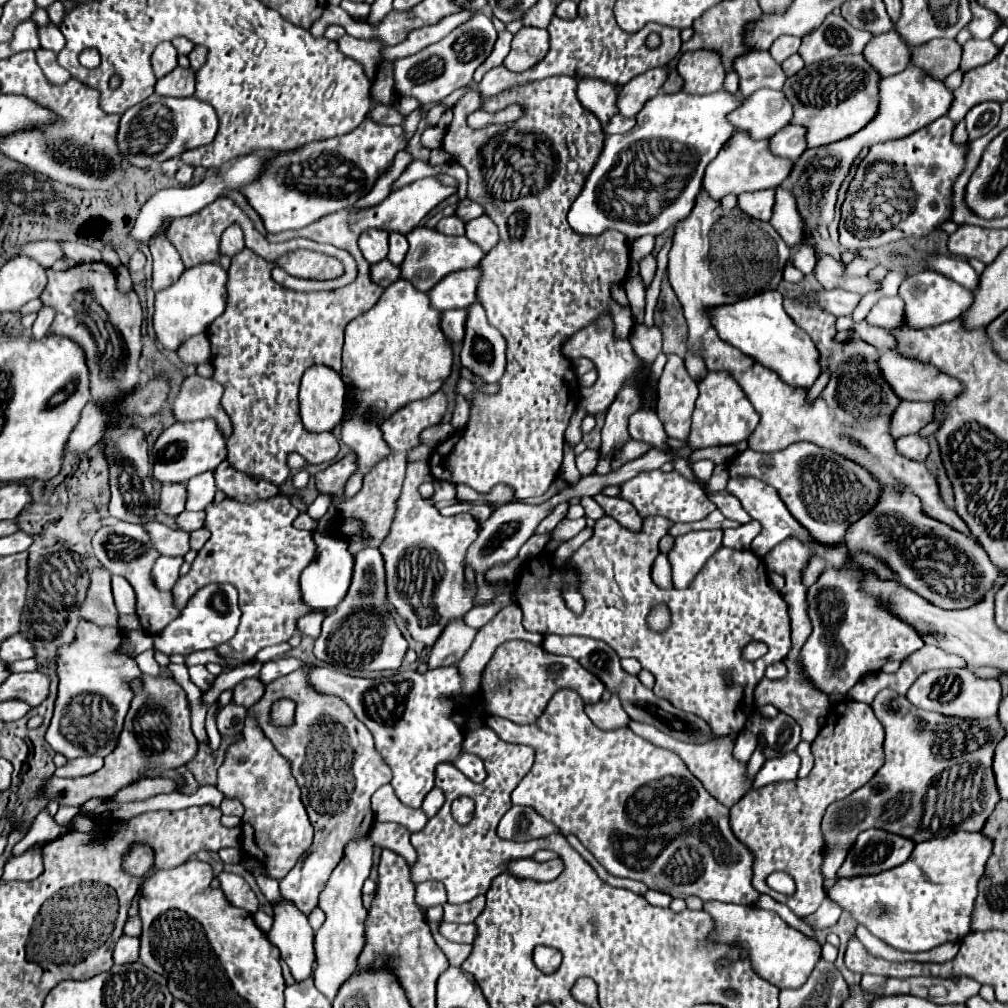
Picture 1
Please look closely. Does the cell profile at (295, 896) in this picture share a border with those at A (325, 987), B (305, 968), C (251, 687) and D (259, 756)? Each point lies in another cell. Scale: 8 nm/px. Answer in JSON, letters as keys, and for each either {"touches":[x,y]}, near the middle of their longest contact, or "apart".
{"A":{"touches":[338,863]},"B":{"touches":[295,907]},"C":{"touches":[260,697]},"D":{"touches":[296,784]}}

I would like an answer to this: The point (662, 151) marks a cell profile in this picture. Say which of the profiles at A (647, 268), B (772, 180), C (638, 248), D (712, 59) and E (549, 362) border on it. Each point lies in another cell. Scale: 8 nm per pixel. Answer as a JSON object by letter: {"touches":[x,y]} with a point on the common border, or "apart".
{"A":"apart","B":{"touches":[714,158]},"C":{"touches":[646,234]},"D":{"touches":[700,94]},"E":{"touches":[580,193]}}

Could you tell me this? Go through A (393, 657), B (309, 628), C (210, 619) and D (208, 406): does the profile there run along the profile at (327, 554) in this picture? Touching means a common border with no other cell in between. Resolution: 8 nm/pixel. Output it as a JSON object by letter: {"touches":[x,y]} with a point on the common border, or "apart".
{"A":{"touches":[347,587]},"B":{"touches":[319,611]},"C":"apart","D":"apart"}

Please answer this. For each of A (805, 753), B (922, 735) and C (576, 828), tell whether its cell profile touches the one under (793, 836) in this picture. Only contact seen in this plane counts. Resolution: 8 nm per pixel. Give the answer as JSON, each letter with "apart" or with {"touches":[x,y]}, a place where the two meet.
{"A":{"touches":[812,765]},"B":{"touches":[856,789]},"C":{"touches":[748,848]}}

